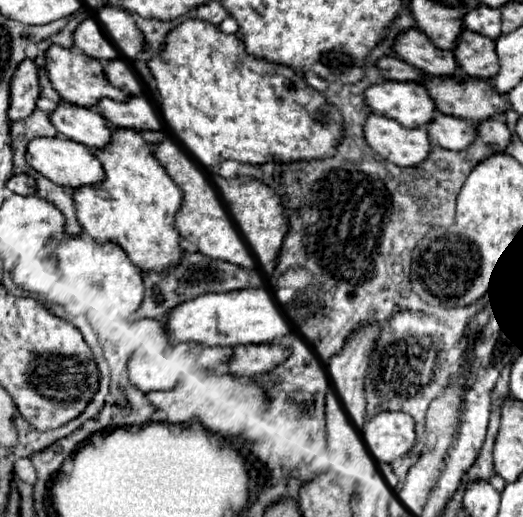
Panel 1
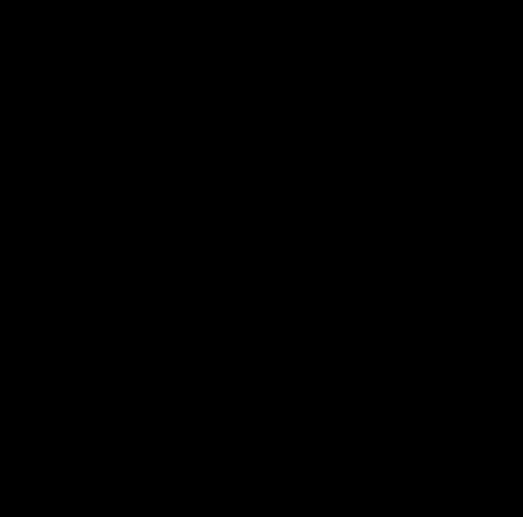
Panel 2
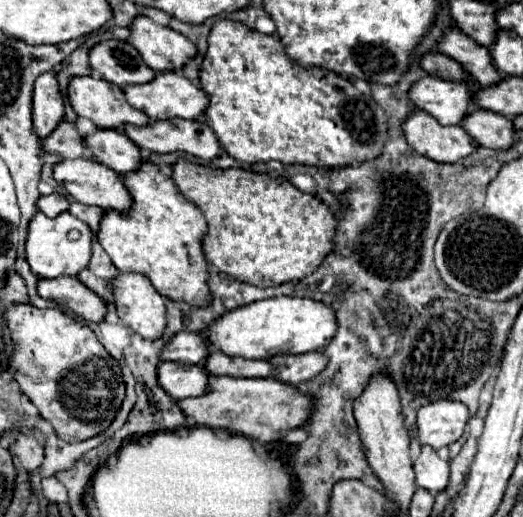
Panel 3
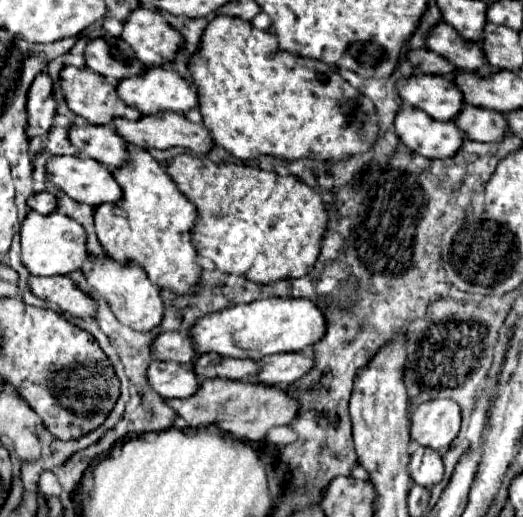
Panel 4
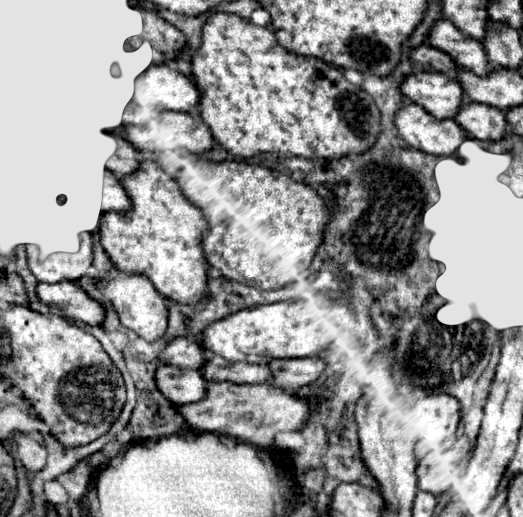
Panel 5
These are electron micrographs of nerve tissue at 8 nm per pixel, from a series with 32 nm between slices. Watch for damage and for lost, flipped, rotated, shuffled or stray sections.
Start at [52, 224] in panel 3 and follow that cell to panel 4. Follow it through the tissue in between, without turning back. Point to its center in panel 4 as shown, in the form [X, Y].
[52, 244]

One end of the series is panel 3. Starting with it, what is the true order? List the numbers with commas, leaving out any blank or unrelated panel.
3, 5, 4, 1

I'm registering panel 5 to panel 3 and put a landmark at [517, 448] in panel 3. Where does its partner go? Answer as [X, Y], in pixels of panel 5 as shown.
[514, 443]

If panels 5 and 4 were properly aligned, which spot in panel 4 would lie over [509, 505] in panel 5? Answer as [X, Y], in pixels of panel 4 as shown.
[513, 510]

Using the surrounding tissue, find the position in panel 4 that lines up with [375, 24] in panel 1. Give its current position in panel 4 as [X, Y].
[399, 15]

